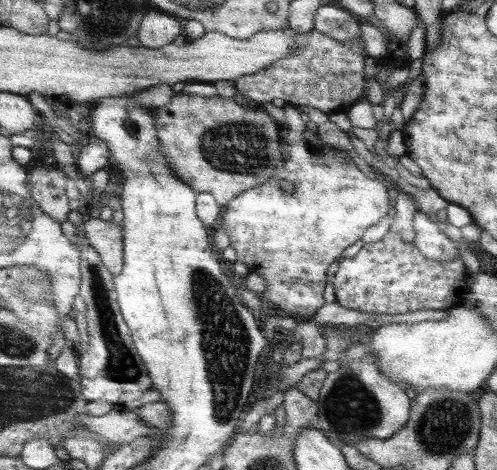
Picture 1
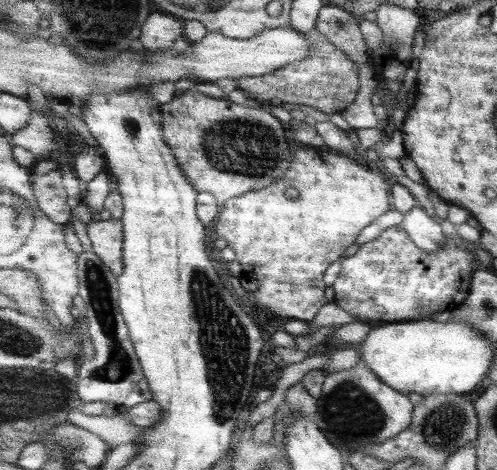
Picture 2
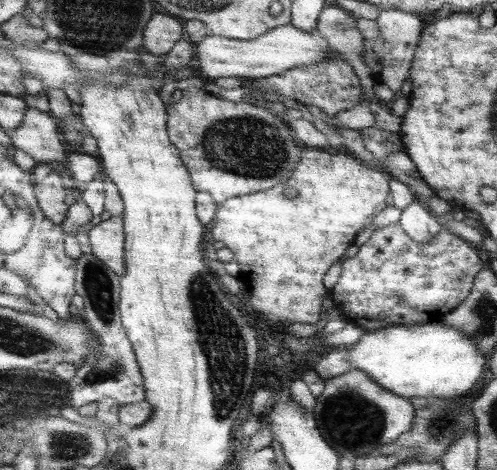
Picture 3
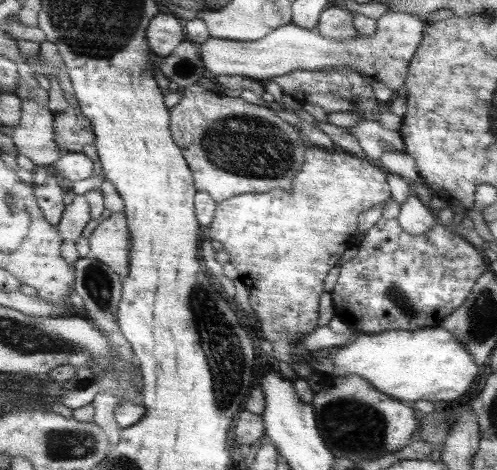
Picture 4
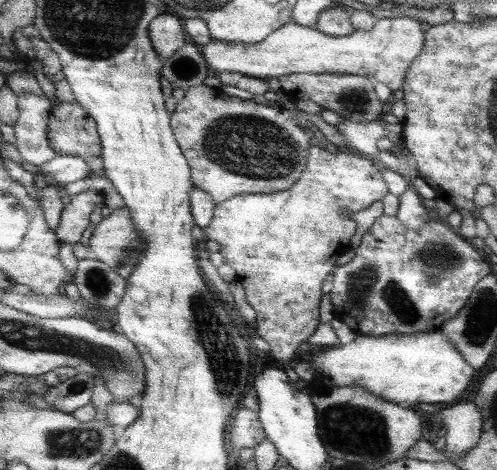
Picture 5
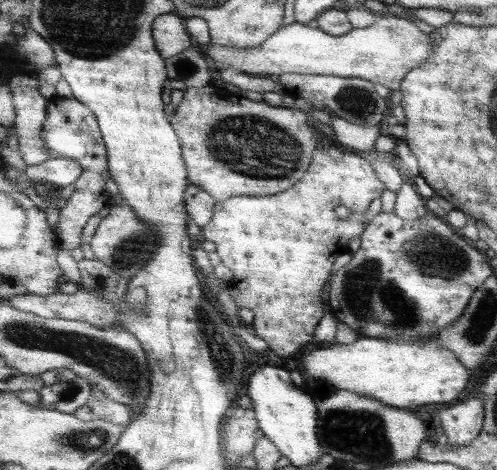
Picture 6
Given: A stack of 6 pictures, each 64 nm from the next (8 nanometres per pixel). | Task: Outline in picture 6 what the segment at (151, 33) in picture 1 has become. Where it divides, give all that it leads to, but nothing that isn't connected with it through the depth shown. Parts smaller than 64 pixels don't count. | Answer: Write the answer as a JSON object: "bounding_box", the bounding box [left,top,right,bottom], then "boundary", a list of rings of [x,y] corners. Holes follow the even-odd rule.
{"bounding_box":[153,12,195,58],"boundary":[[[175,12],[163,14],[155,20],[155,28],[153,28],[155,42],[157,42],[159,52],[165,58],[173,58],[173,56],[195,46],[193,36],[189,34],[185,20],[187,18],[183,18],[183,16],[175,16]]]}

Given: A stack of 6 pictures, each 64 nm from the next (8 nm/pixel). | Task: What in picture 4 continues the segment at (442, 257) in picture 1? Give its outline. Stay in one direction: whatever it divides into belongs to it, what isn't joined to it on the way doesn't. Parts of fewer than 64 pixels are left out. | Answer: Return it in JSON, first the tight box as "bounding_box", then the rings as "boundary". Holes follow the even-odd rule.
{"bounding_box":[397,194,437,236],"boundary":[[[411,194],[405,204],[401,206],[401,212],[397,216],[397,226],[401,226],[403,232],[409,236],[423,236],[427,234],[433,226],[437,226],[435,212],[425,208],[415,194]]]}

